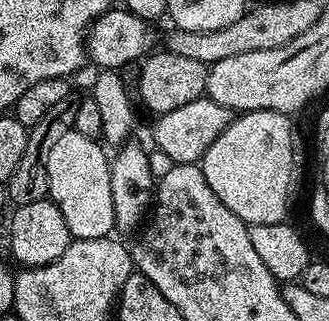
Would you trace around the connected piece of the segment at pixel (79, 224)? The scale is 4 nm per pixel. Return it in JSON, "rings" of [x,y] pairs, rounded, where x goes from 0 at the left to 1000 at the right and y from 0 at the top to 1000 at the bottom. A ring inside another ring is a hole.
{"rings":[[[213,408],[146,464],[140,539],[146,617],[195,667],[222,745],[322,741],[350,720],[340,636],[337,489],[298,436]]]}

